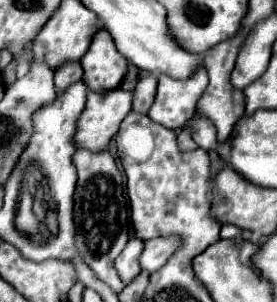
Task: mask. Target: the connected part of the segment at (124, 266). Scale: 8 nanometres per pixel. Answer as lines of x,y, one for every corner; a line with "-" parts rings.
131,239
127,243
127,247
123,249
123,253
115,259
115,269
119,273
119,277
123,279
125,285
129,285
139,273
141,273
141,267
139,267
139,253
143,251
143,241
139,239

